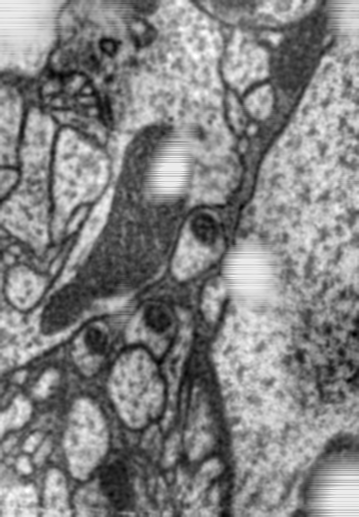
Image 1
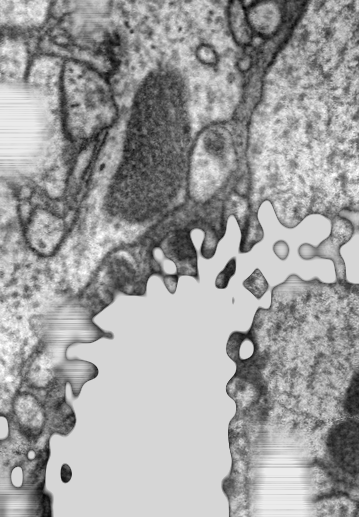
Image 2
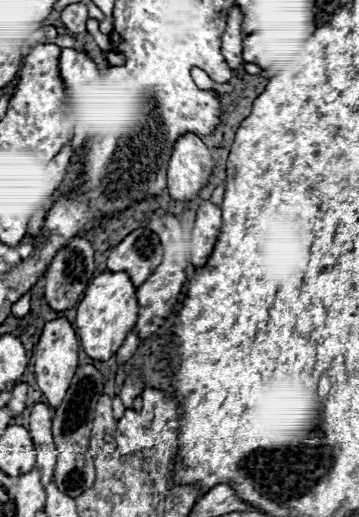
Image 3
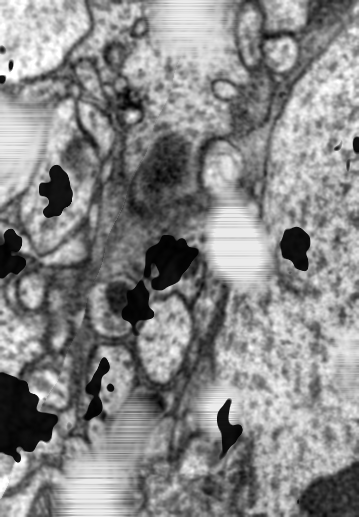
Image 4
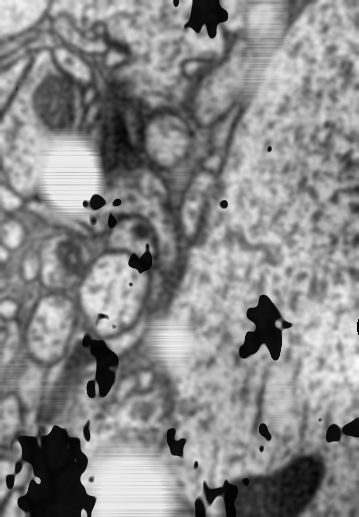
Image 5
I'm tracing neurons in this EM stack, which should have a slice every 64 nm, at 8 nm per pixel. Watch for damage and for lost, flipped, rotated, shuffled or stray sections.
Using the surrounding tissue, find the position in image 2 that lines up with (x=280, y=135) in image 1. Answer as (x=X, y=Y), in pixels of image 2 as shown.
(x=286, y=54)

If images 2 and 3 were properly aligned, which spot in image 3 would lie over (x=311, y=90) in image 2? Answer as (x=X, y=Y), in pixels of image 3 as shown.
(x=306, y=118)

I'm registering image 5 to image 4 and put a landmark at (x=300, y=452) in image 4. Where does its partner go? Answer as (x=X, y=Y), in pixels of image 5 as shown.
(x=241, y=438)

